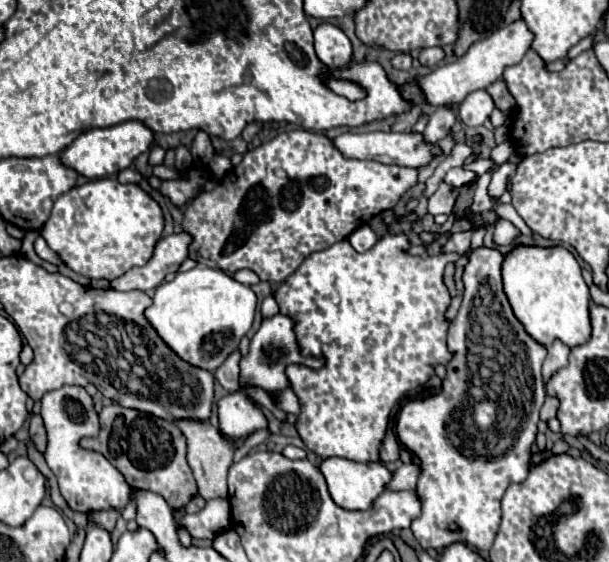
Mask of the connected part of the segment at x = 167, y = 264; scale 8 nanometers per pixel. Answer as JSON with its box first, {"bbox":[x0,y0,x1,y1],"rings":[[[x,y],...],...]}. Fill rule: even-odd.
{"bbox":[111,232,191,290],"rings":[[[187,232],[171,234],[161,238],[153,250],[153,256],[145,266],[137,266],[127,270],[123,276],[111,282],[115,290],[153,290],[157,288],[169,272],[177,272],[179,264],[187,258],[187,248],[191,244],[191,236]]]}

